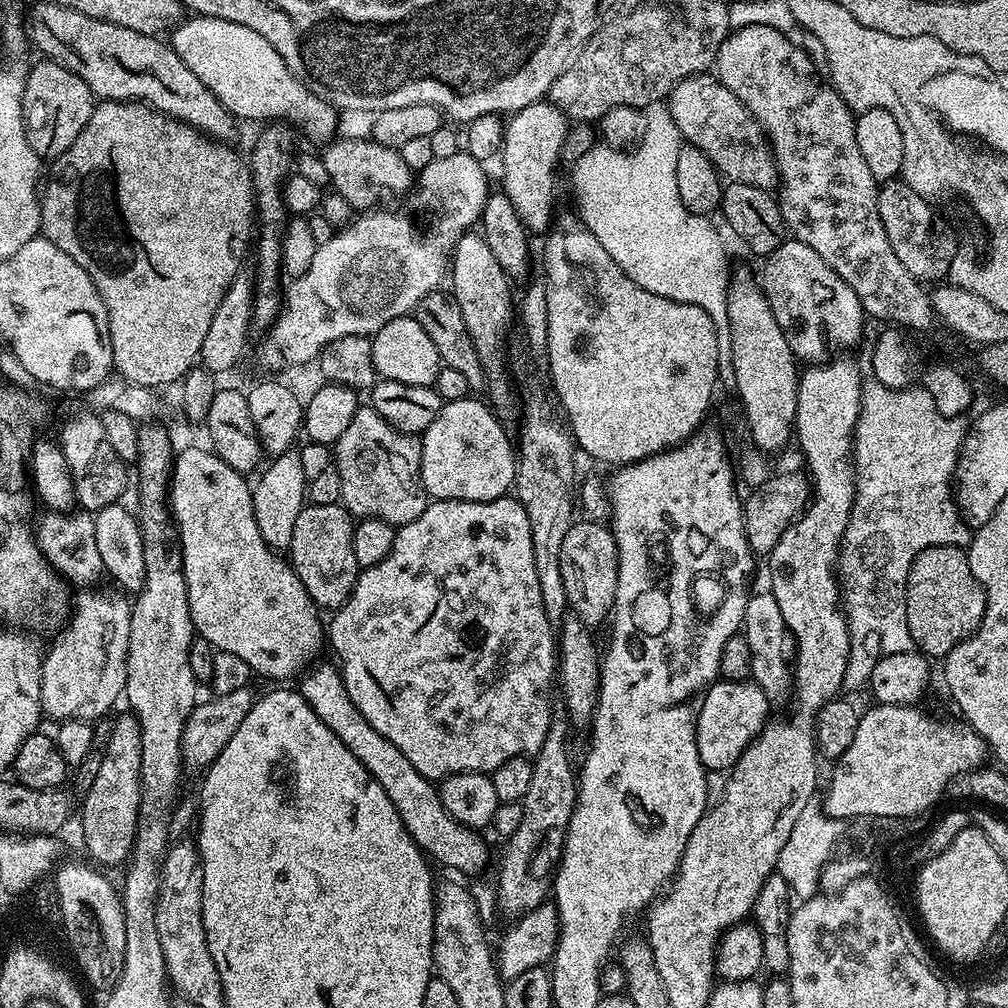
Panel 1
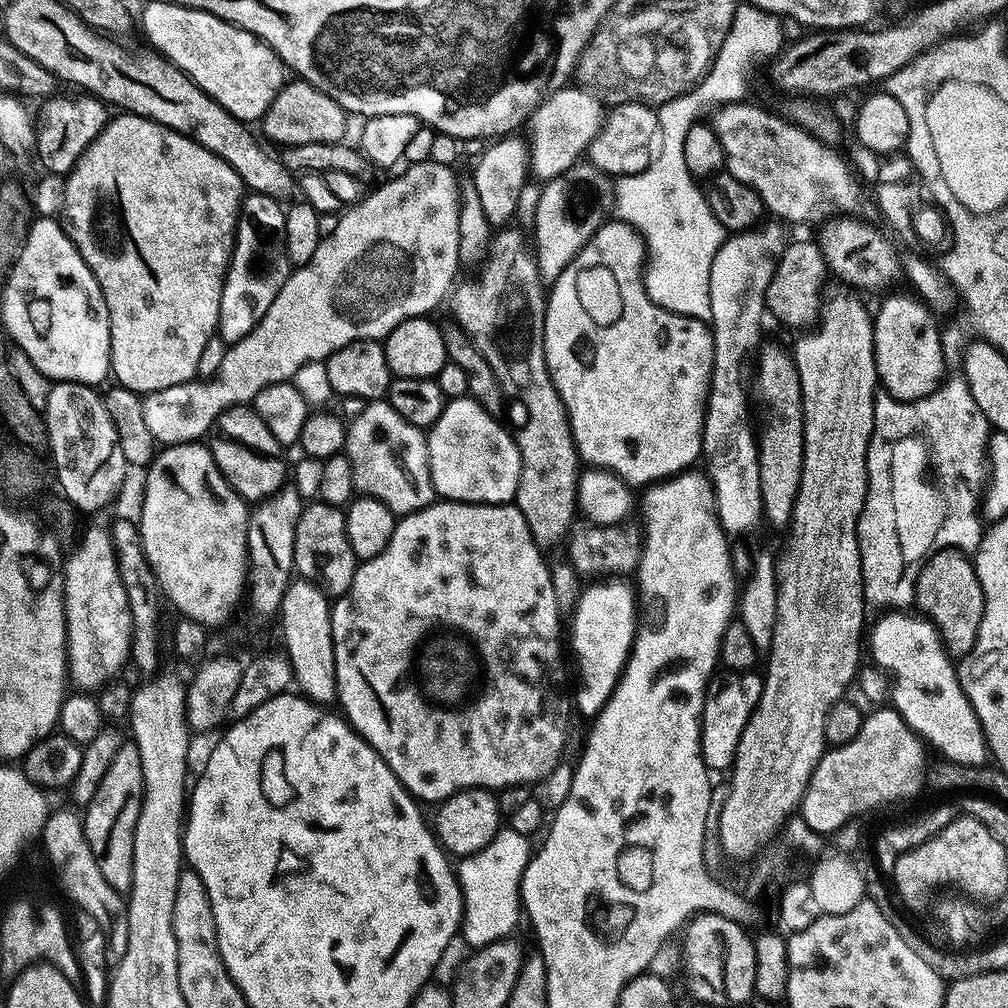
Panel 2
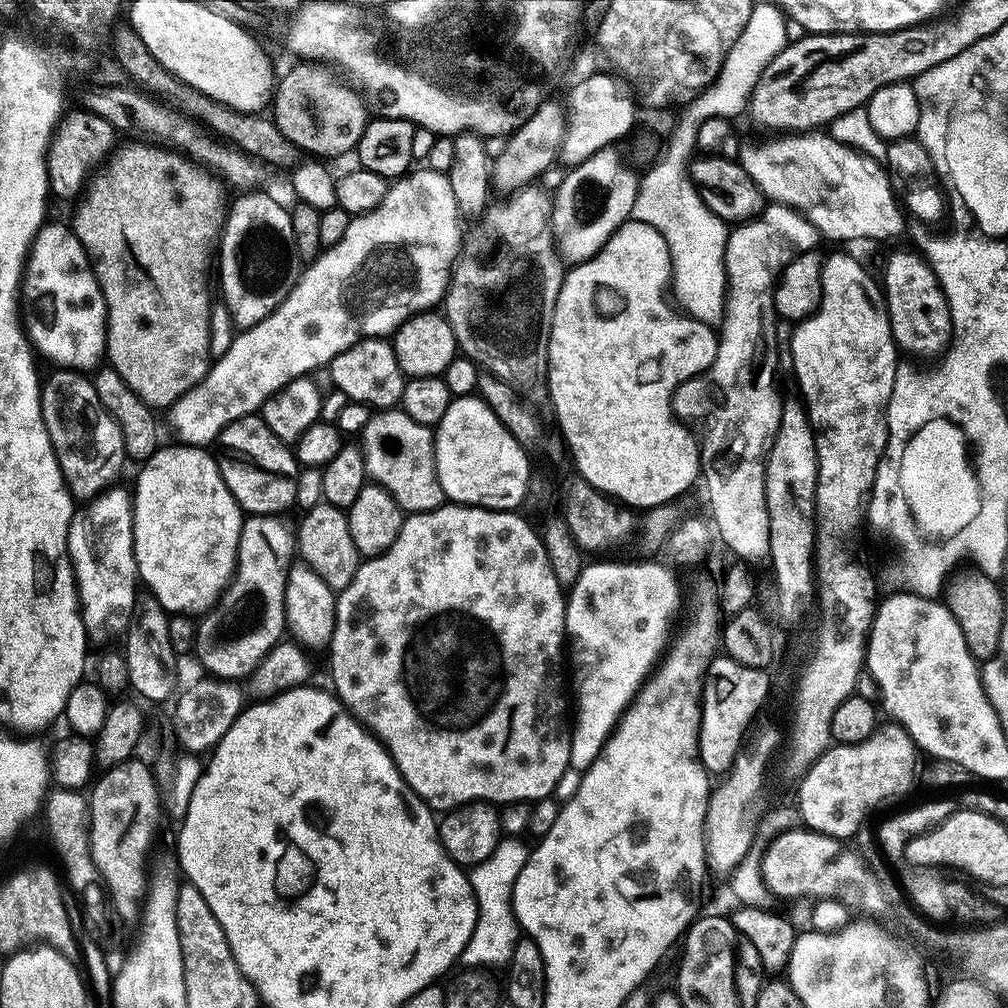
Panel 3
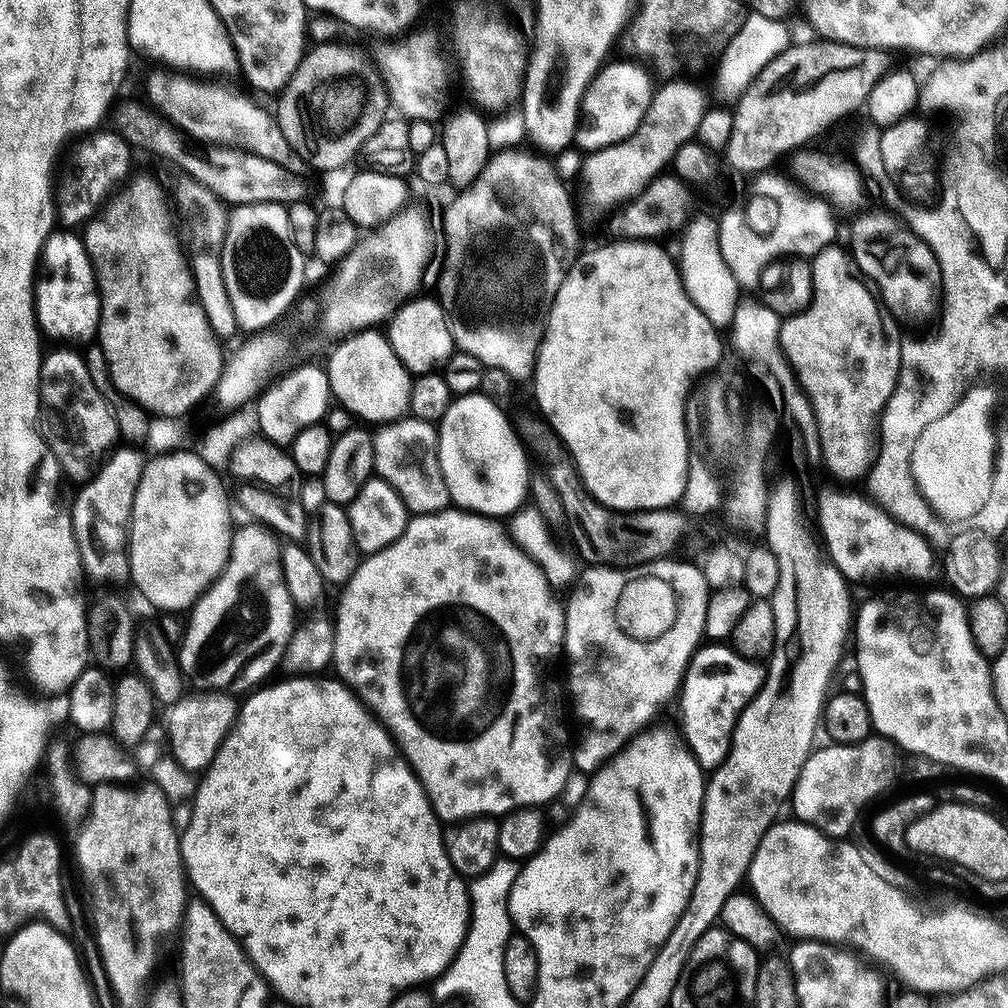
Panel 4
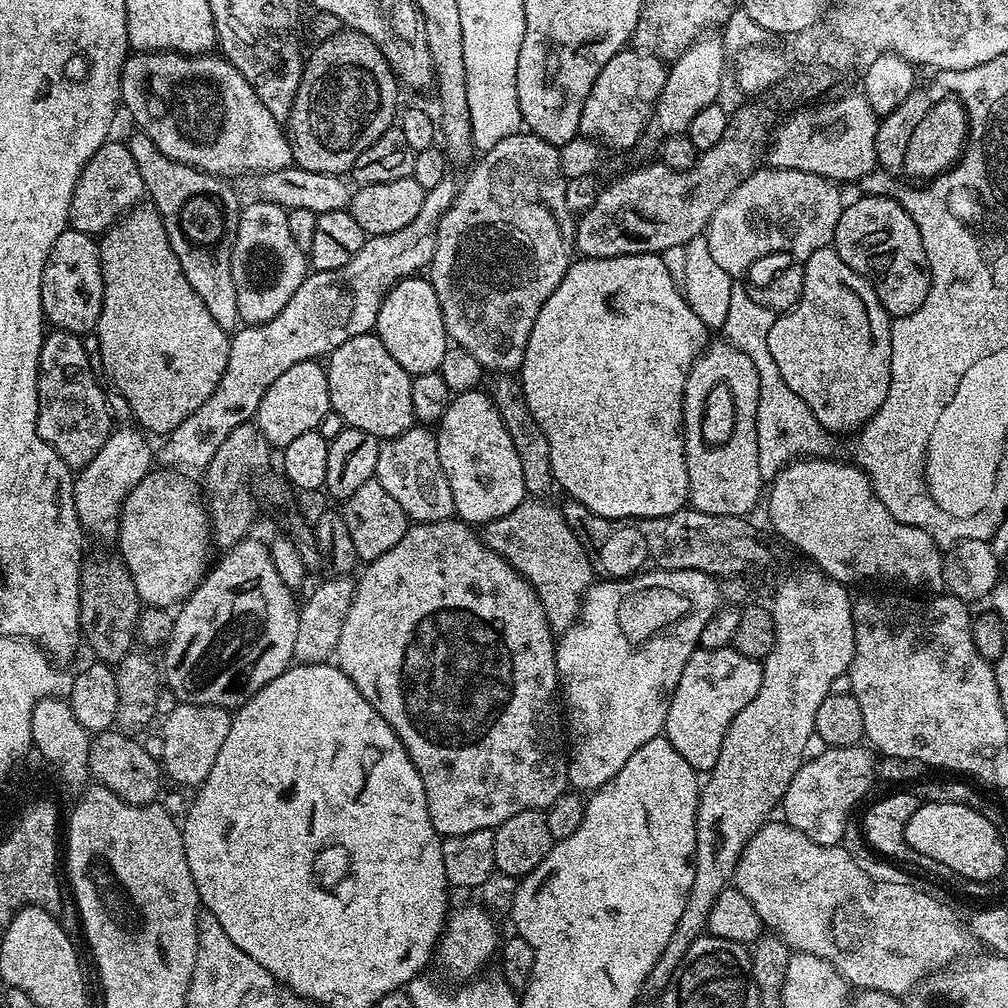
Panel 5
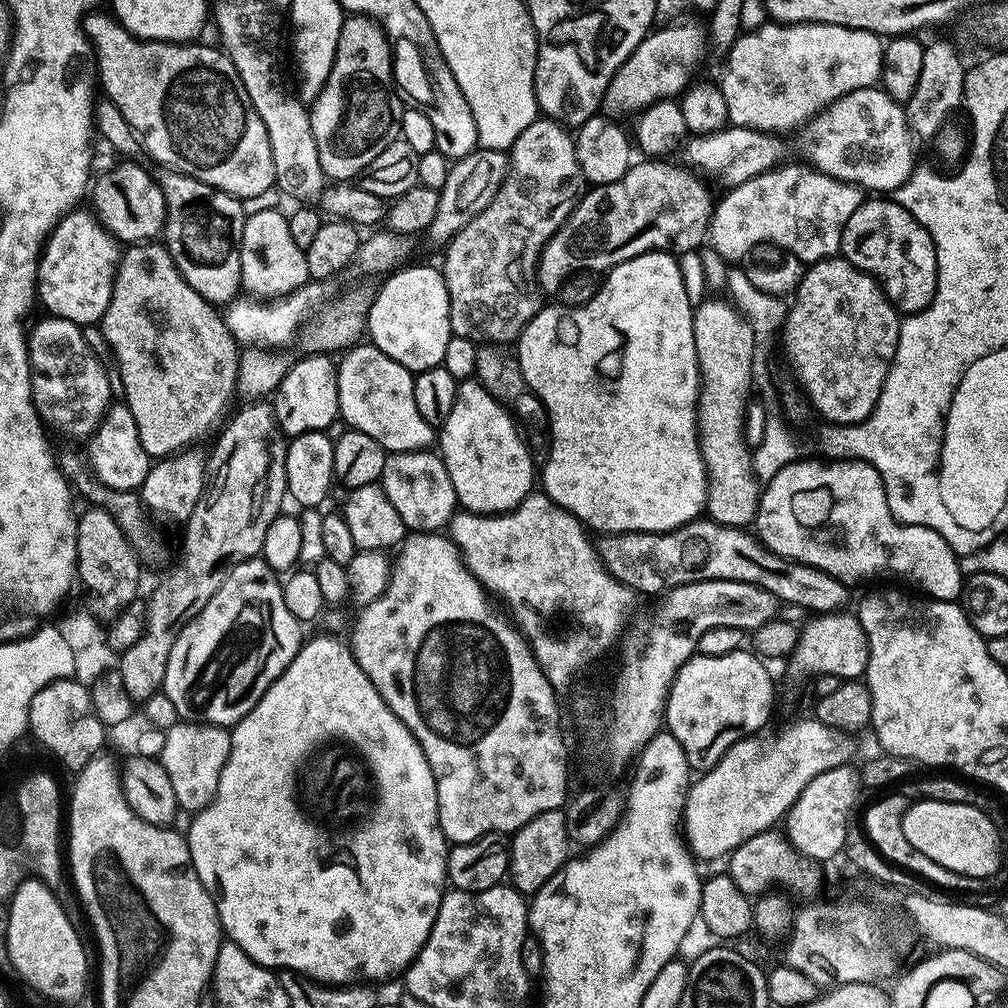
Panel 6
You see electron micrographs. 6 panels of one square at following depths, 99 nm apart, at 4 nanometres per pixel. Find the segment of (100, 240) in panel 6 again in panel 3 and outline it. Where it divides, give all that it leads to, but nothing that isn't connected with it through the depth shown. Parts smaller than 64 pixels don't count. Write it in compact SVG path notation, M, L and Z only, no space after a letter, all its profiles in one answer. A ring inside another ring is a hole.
M45 223L40 229L28 253L24 265L22 283L18 289L22 297L22 323L29 341L37 353L40 352L56 366L64 370L95 369L105 359L108 338L108 308L104 305L104 295L96 280L88 253L67 223Z

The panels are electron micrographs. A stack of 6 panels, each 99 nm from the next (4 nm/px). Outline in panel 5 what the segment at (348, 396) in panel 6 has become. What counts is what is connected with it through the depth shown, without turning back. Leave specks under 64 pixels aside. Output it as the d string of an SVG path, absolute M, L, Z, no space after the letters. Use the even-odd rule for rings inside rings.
M365 334L350 338L327 357L326 371L331 411L337 412L347 427L361 428L381 438L394 437L413 427L410 406L412 377L394 362L379 336Z

